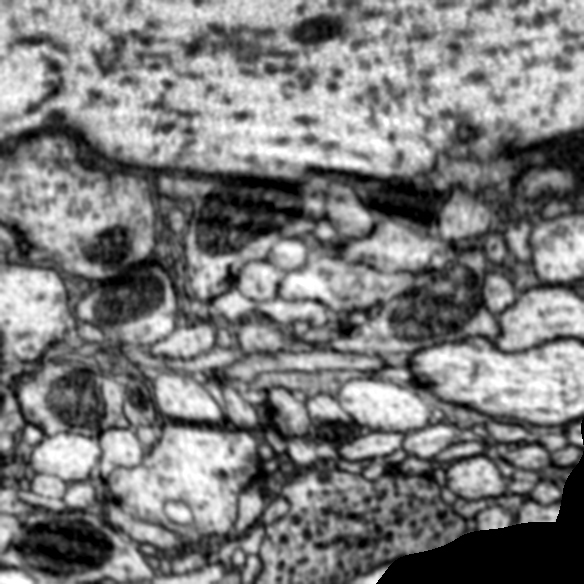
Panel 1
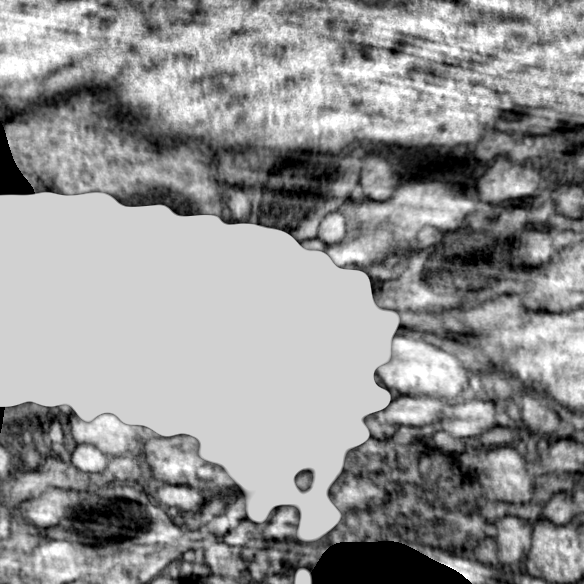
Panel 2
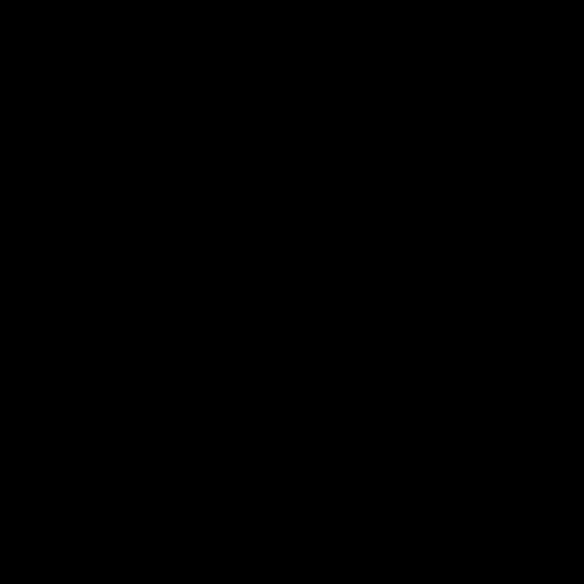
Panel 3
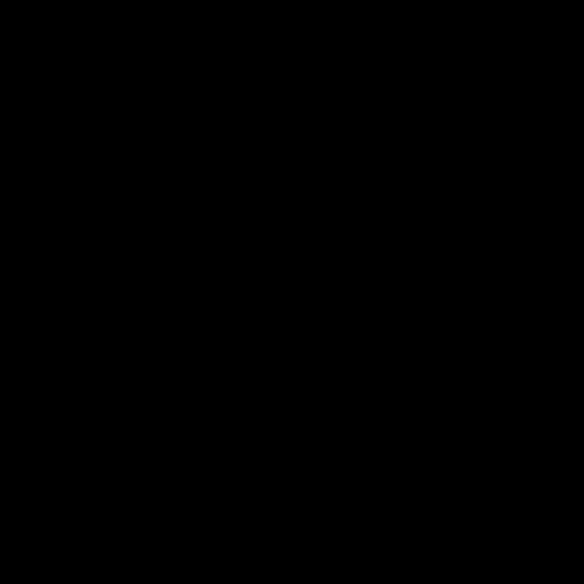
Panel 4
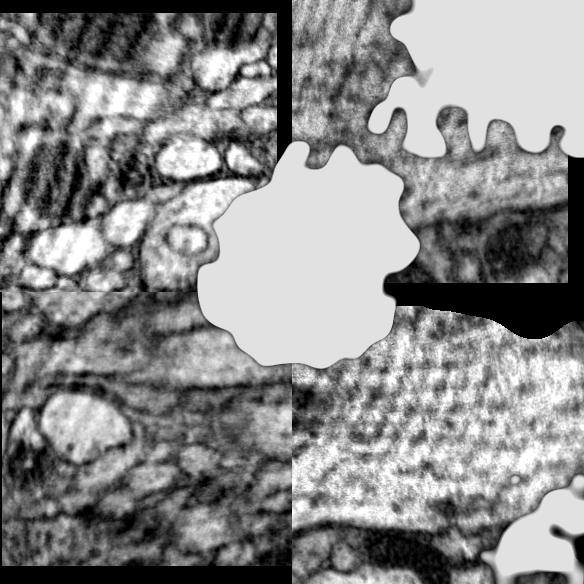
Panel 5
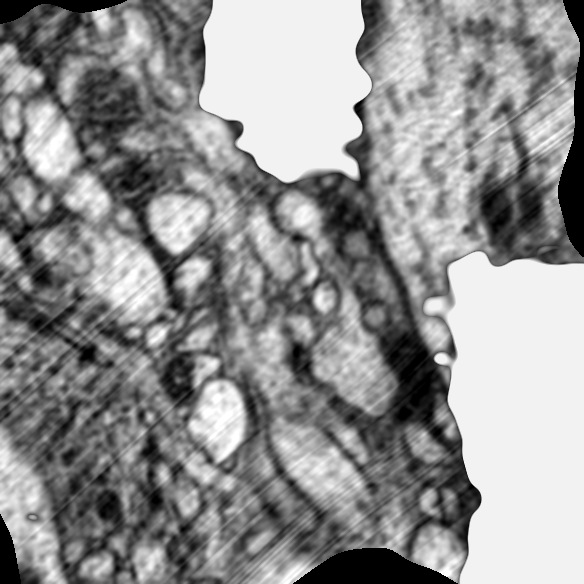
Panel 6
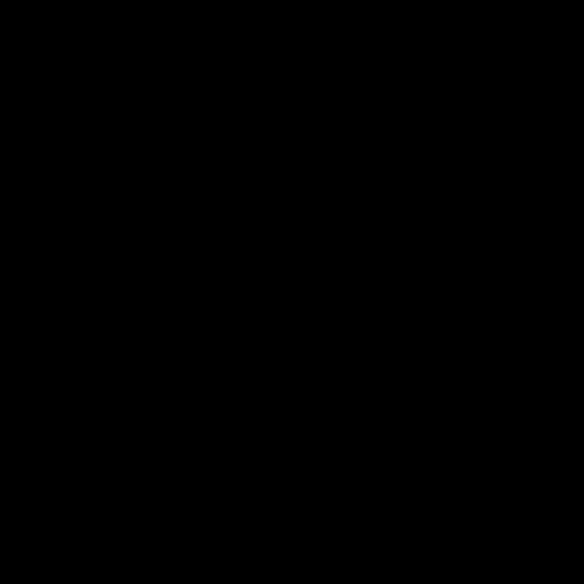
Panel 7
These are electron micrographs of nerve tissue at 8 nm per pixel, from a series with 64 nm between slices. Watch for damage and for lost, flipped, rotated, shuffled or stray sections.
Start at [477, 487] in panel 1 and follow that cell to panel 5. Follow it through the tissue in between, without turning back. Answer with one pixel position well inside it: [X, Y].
[204, 530]

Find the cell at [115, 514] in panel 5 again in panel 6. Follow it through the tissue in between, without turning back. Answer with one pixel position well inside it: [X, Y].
[163, 482]

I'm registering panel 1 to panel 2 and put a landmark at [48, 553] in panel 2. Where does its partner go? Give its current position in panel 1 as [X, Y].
[7, 578]

